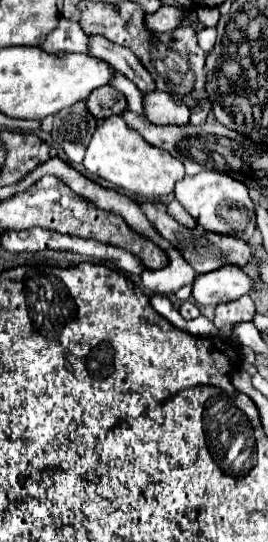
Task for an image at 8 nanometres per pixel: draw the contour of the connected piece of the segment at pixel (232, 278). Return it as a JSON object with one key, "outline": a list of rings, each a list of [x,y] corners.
{"outline":[[[222,266],[214,272],[200,274],[192,286],[192,298],[198,306],[218,306],[232,302],[252,288],[250,278],[238,266]]]}

